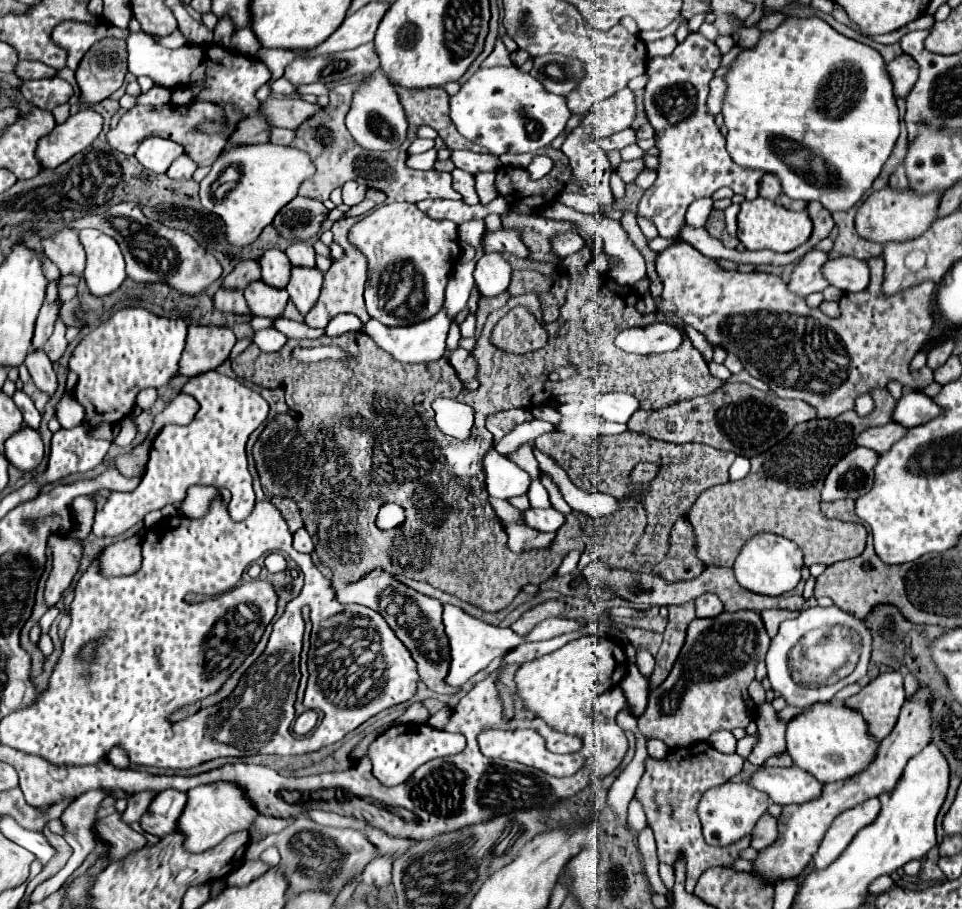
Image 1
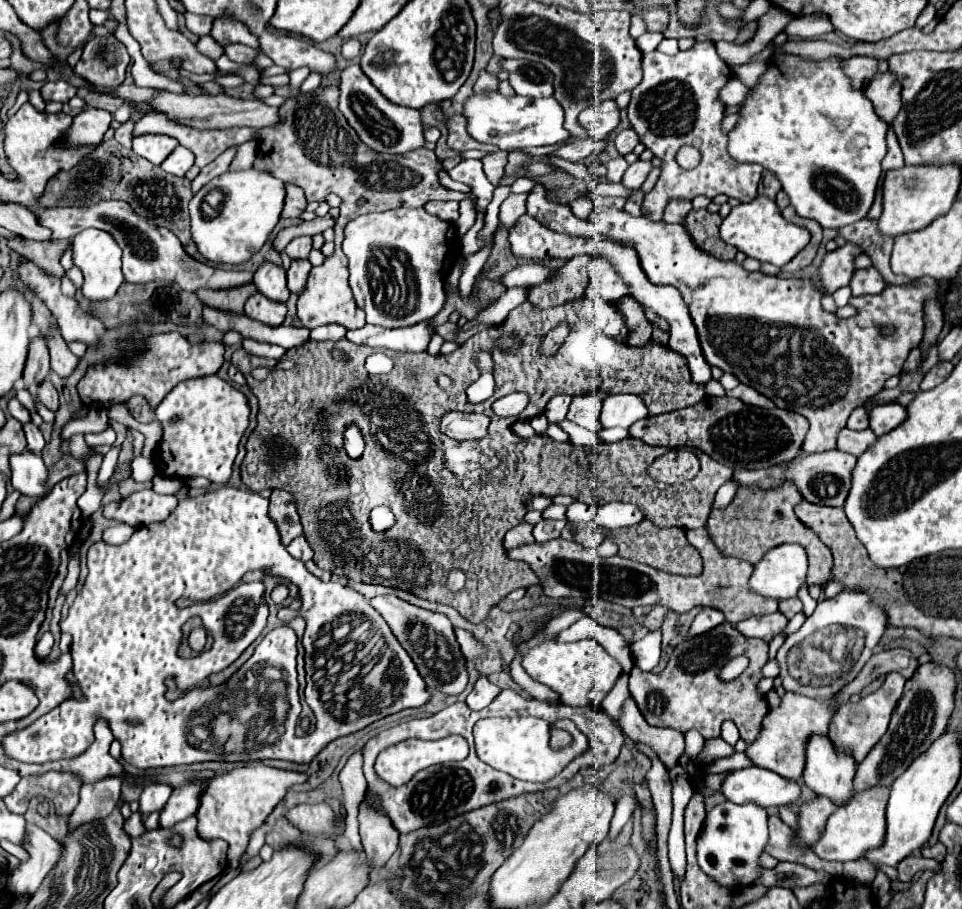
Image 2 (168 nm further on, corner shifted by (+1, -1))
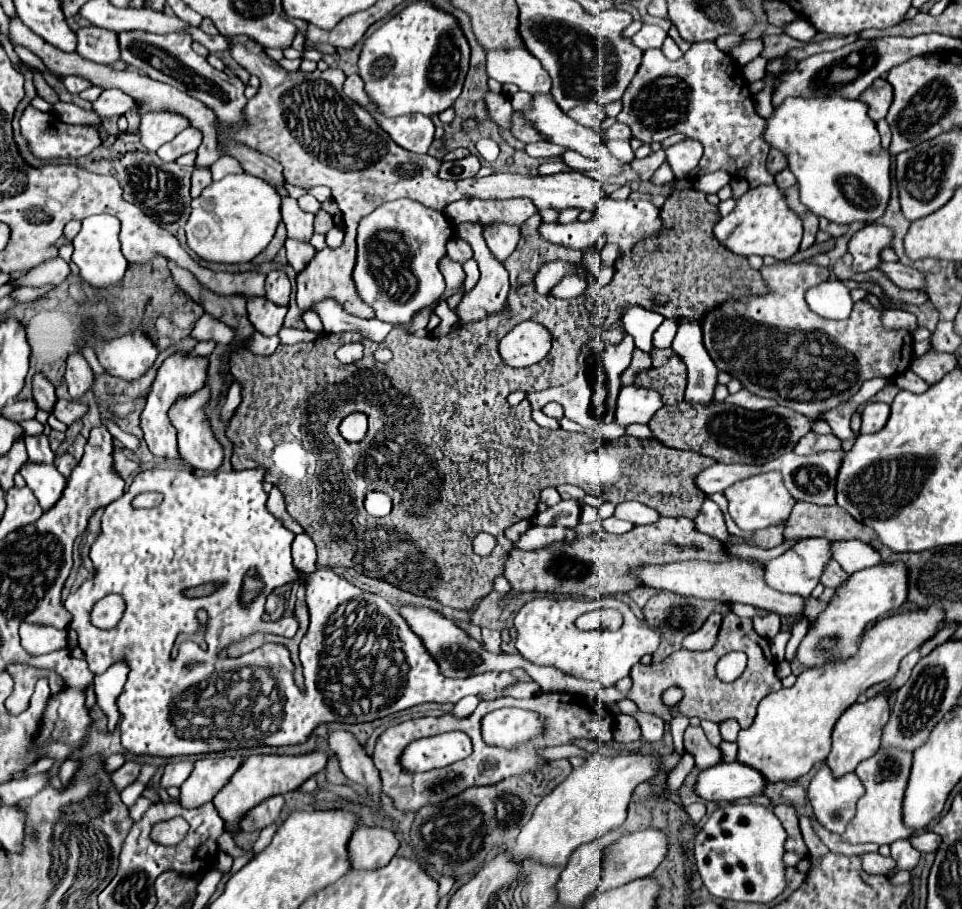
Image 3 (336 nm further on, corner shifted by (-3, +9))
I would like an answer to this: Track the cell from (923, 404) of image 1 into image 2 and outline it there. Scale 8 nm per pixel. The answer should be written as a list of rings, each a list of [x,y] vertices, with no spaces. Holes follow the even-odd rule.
[[[897,402],[875,406],[869,416],[869,428],[873,428],[873,432],[877,432],[877,436],[883,436],[883,434],[891,432],[893,428],[897,428],[899,424],[903,424],[907,420],[905,416],[907,416],[907,408]]]

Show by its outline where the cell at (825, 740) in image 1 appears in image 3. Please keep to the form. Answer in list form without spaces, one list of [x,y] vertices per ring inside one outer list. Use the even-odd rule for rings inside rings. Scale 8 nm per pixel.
[[[823,764],[809,786],[809,802],[815,820],[833,834],[843,834],[855,816],[857,800],[865,794],[861,780],[853,774],[835,780]]]

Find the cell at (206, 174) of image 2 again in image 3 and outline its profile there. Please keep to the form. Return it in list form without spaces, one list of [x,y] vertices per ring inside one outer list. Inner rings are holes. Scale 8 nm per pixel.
[[[207,168],[195,170],[193,176],[191,176],[191,196],[197,198],[197,196],[203,192],[203,188],[209,186],[209,184],[211,184],[211,174],[209,174],[209,170],[207,170]]]

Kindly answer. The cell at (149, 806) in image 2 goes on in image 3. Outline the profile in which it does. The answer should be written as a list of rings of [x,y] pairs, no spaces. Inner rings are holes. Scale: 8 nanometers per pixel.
[[[191,760],[167,764],[165,772],[163,772],[163,778],[161,778],[161,786],[165,786],[165,788],[181,786],[189,778],[189,774],[193,772],[193,766],[195,766],[195,762],[191,762]]]

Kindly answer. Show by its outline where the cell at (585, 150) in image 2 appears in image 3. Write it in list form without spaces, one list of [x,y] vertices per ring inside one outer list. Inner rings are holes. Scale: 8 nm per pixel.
[[[535,142],[535,144],[527,144],[525,152],[531,158],[555,158],[555,156],[561,156],[565,152],[565,148],[557,146],[553,142]]]

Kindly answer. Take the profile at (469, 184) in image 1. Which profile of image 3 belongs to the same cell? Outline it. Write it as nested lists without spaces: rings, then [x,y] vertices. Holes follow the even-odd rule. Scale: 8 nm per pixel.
[[[479,222],[477,224],[459,224],[457,226],[457,234],[471,244],[471,248],[475,252],[473,258],[477,260],[477,266],[479,266],[479,272],[481,272],[481,278],[479,278],[477,286],[463,296],[461,304],[455,310],[461,322],[477,322],[485,314],[493,314],[493,310],[501,310],[501,306],[505,306],[505,298],[507,298],[507,292],[509,292],[509,274],[507,274],[505,266],[497,258],[493,258],[493,254],[489,252],[485,240],[481,238],[481,230],[483,230],[483,226]]]

